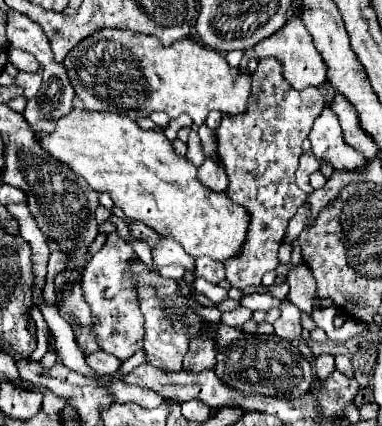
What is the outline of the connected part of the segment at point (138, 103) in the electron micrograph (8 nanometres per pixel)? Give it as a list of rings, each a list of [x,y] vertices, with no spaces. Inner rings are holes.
[[[102,28],[92,36],[76,44],[64,58],[64,68],[68,72],[70,84],[74,86],[76,98],[84,102],[86,110],[108,110],[130,116],[132,120],[148,118],[152,112],[166,112],[170,118],[188,114],[198,126],[204,124],[208,112],[244,112],[250,92],[250,74],[230,68],[224,56],[212,48],[202,46],[192,38],[182,38],[170,46],[162,46],[158,36],[128,28]]]

